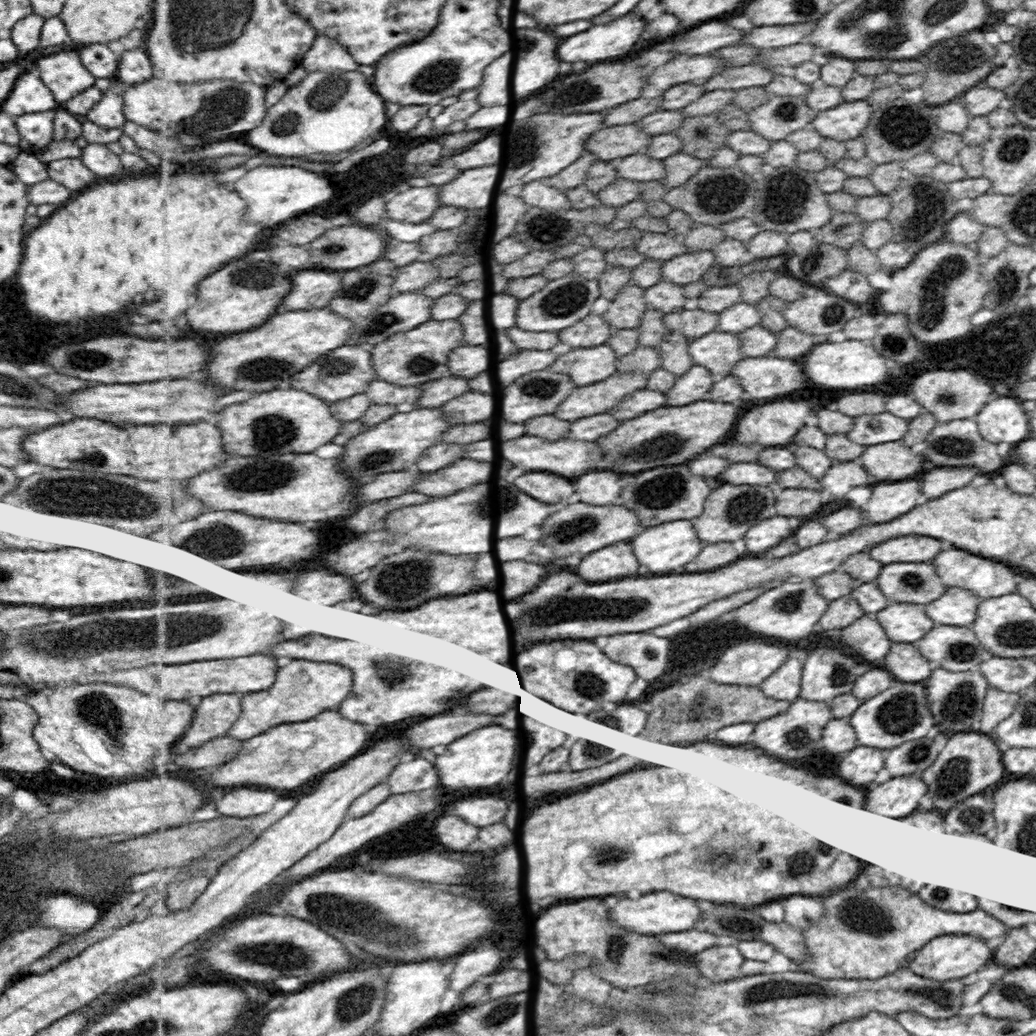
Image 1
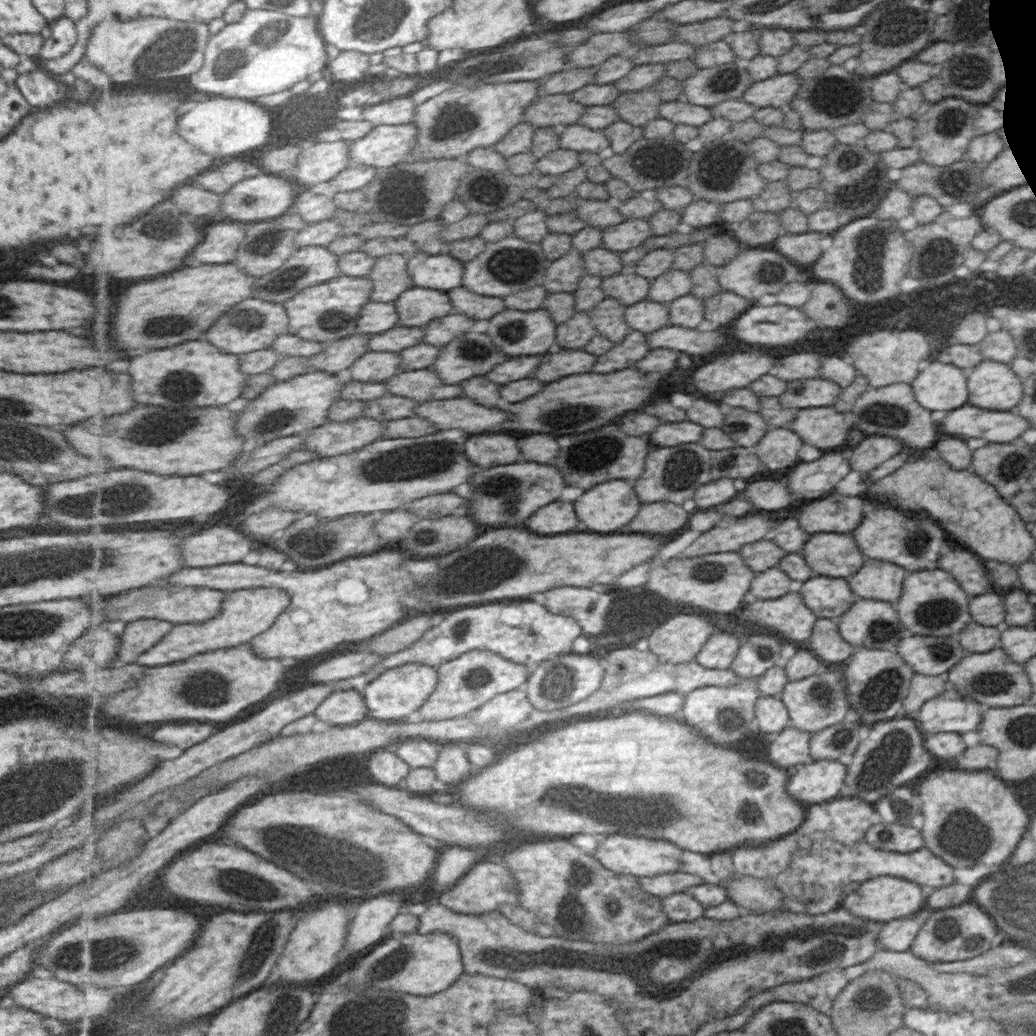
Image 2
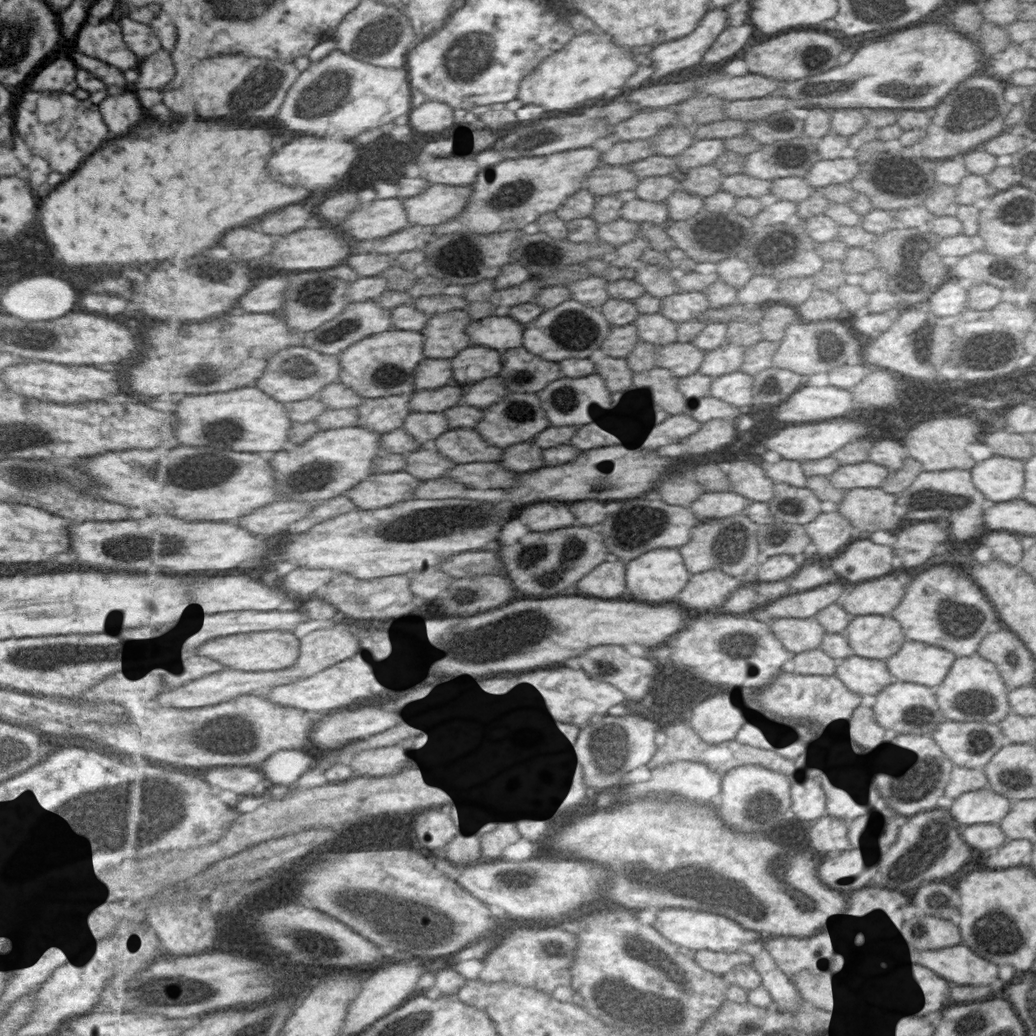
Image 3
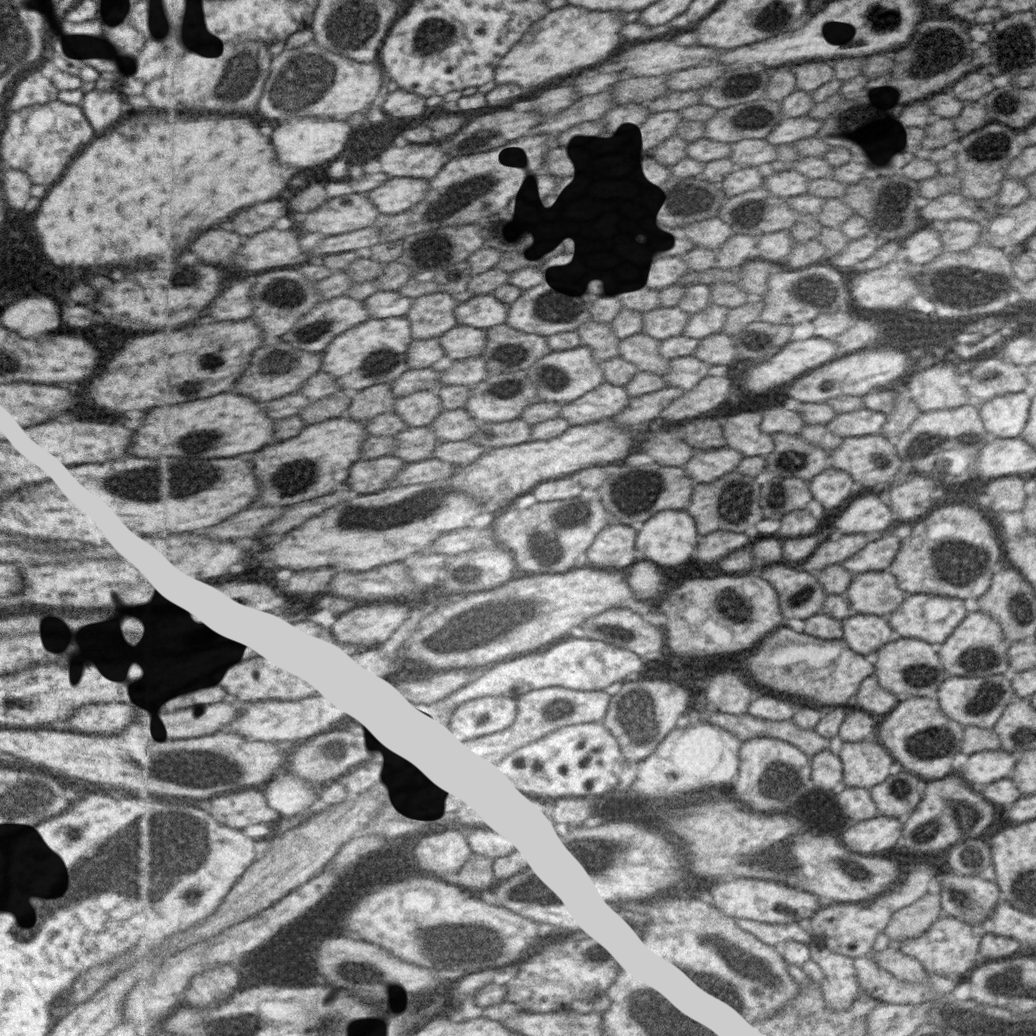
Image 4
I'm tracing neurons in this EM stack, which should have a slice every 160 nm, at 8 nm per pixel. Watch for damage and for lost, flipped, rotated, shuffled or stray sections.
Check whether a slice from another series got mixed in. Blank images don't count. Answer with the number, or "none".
none

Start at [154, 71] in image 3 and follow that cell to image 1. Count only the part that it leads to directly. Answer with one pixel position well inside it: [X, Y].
[108, 113]

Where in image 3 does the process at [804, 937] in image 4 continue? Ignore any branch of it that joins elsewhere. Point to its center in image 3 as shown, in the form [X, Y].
[720, 962]

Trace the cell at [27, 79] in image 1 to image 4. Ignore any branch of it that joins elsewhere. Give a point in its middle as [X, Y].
[35, 89]

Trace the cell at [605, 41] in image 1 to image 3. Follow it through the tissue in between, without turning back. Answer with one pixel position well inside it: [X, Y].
[672, 57]

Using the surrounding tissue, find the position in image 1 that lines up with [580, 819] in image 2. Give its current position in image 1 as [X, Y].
[627, 879]

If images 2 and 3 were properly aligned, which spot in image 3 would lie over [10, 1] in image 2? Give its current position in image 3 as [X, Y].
[98, 36]

